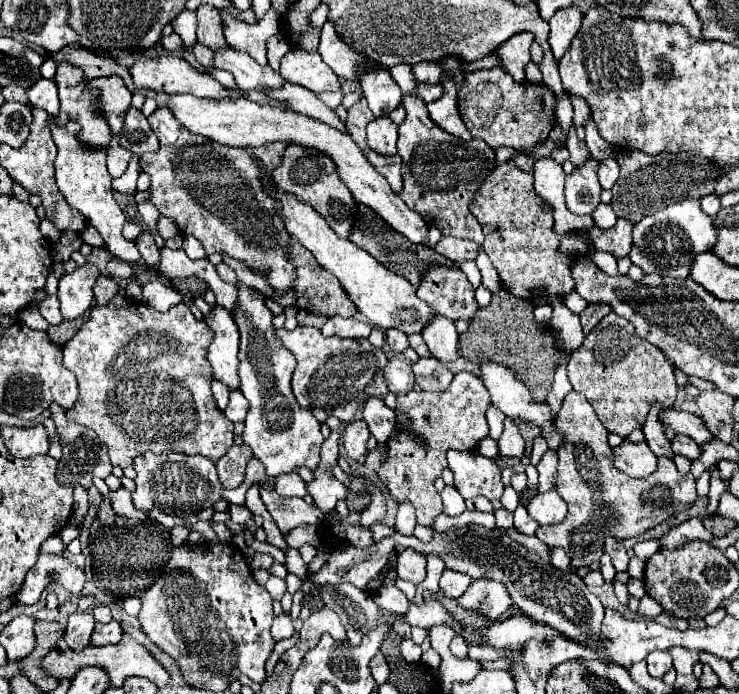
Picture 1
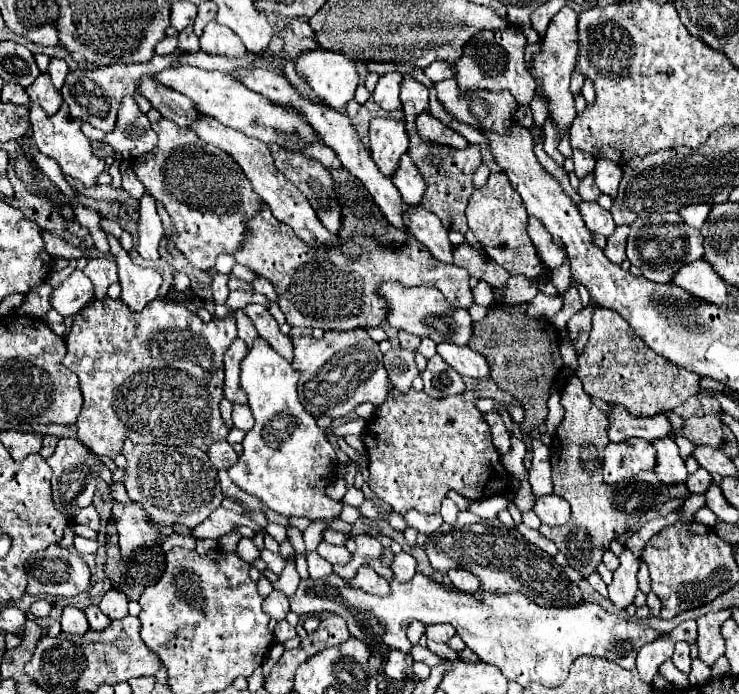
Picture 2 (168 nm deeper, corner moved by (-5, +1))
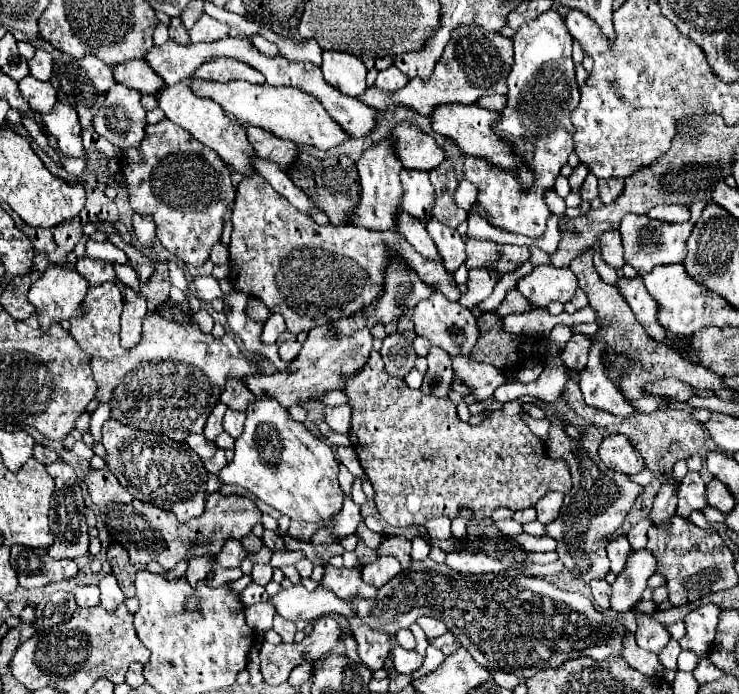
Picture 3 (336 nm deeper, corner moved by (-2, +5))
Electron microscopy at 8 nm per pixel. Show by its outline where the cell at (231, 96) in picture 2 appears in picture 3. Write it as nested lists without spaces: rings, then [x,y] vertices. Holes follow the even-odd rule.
[[[233,80],[227,84],[215,84],[215,82],[191,82],[191,88],[195,94],[213,98],[217,104],[223,106],[223,110],[235,114],[241,120],[251,122],[253,126],[259,126],[263,130],[269,130],[277,134],[279,138],[291,140],[295,144],[309,144],[319,150],[331,150],[335,146],[341,146],[345,140],[349,140],[349,134],[325,112],[323,104],[311,96],[305,94],[299,88],[293,86],[271,86],[271,84],[251,84],[245,80]]]

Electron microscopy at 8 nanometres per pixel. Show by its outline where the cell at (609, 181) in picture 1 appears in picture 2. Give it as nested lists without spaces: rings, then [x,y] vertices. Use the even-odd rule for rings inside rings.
[[[596,160],[594,178],[596,178],[596,186],[604,194],[616,198],[618,186],[620,186],[620,180],[622,180],[622,168],[620,168],[620,164],[616,164],[612,160]]]

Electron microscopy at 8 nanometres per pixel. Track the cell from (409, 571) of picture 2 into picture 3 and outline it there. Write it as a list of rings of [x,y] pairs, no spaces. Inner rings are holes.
[[[383,556],[383,558],[377,558],[373,564],[363,566],[365,582],[371,586],[377,586],[377,588],[387,584],[399,572],[401,572],[401,564],[393,556]]]

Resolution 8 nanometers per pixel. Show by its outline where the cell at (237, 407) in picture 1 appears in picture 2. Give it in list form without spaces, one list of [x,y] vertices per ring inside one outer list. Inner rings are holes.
[[[234,404],[232,408],[232,420],[234,420],[234,426],[248,432],[252,426],[254,426],[254,418],[252,418],[252,410],[248,404]]]

